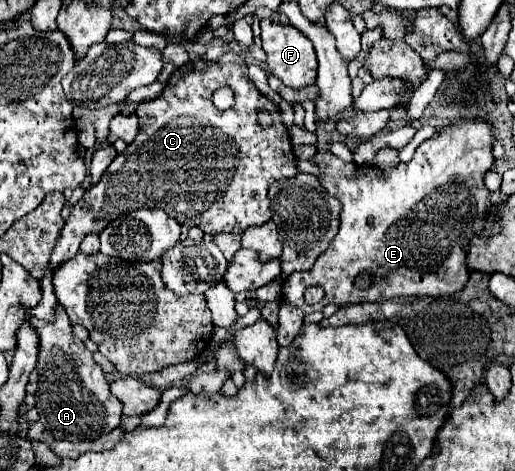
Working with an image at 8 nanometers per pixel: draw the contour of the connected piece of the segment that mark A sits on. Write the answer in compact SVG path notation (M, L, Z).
M58 305L54 321L40 321L28 317L28 321L40 333L40 359L38 359L38 389L36 409L40 421L54 435L54 439L66 441L92 441L104 433L110 433L120 425L122 405L118 397L110 393L104 371L92 359L92 353L80 339L72 335L70 319Z

